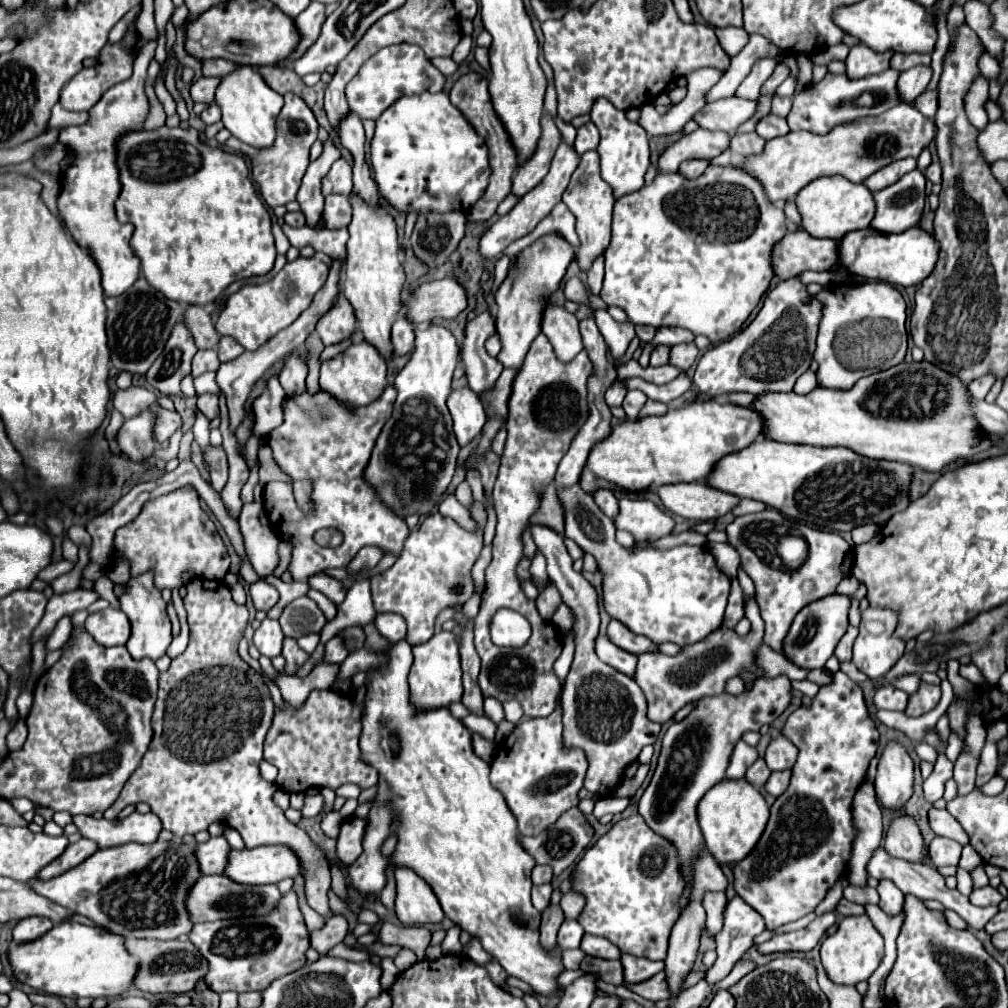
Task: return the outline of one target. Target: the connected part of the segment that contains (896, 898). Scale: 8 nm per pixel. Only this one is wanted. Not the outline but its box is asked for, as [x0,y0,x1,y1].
[877,880,903,916]

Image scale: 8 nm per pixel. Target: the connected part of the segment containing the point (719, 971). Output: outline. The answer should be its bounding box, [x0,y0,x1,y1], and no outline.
[707,896,765,986]

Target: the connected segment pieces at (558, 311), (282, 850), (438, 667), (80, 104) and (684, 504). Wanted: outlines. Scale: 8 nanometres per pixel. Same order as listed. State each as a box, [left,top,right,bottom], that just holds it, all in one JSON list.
[[541,304,583,362],[225,846,301,886],[409,632,463,714],[59,42,133,112],[659,482,739,522]]

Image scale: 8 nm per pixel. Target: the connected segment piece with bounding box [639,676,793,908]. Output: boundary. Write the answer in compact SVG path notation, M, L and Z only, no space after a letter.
M779 676L765 680L765 684L753 684L749 692L739 696L725 692L719 696L705 696L683 722L673 722L665 732L657 770L639 800L639 814L651 830L671 840L679 850L679 862L687 878L687 888L679 902L681 908L689 898L691 860L705 850L705 840L697 826L697 802L709 788L725 778L731 752L741 736L749 730L759 730L763 724L771 724L791 704L791 698L791 682L785 676Z

